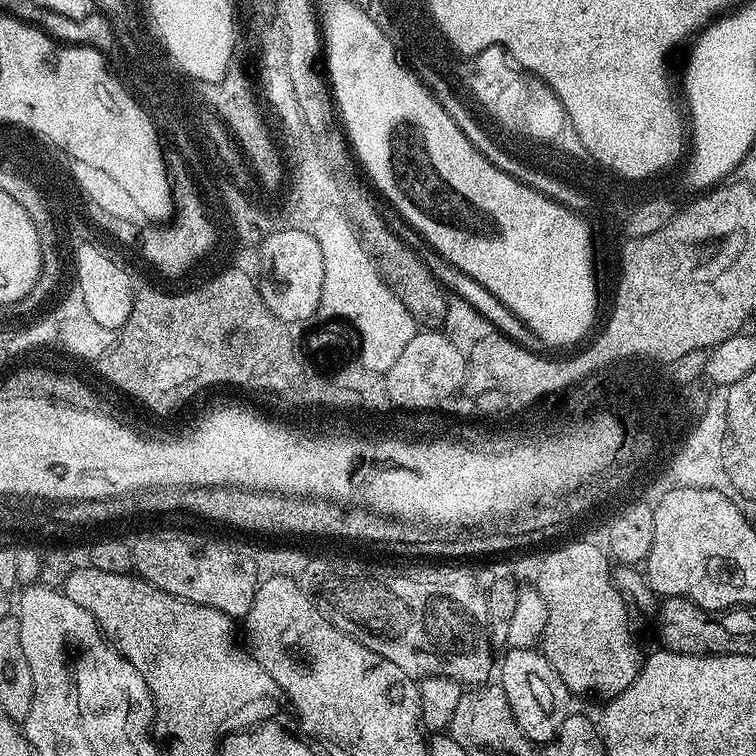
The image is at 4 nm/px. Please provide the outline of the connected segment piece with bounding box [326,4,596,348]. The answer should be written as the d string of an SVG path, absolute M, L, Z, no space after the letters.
M331 4L328 25L328 43L332 49L326 58L326 80L347 142L359 167L368 171L371 187L396 207L397 214L442 259L449 260L458 271L481 284L538 339L556 348L578 343L596 320L593 225L579 212L502 171L478 151L455 124L445 105L429 91L429 85L405 62L394 59L388 40L368 24L368 16L360 16L352 4Z

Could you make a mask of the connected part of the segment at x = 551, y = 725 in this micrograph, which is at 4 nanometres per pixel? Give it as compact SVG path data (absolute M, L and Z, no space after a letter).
M508 648L505 653L504 661L498 664L498 684L504 688L510 710L522 734L536 746L543 746L555 738L556 731L570 715L570 693L566 682L562 682L558 670L550 666L543 651L536 648Z

